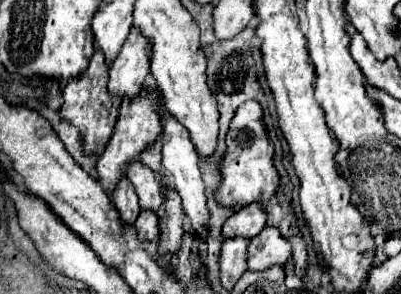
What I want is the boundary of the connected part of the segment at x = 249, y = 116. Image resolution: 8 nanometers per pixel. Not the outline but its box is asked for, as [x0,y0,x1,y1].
[215,101,279,209]

